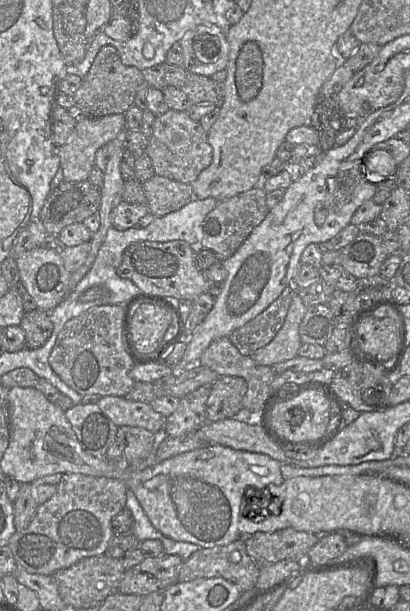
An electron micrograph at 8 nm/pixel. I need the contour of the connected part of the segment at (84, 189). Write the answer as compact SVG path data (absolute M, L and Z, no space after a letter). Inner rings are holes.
M89 180L62 181L47 196L38 219L49 234L58 236L66 226L96 214L100 203L100 188Z

